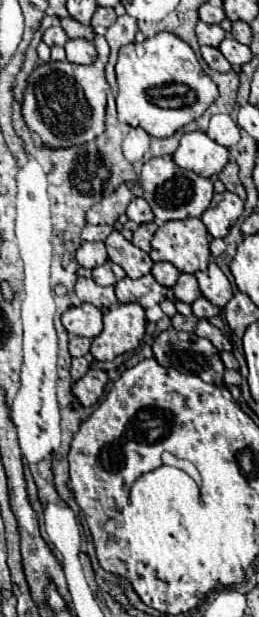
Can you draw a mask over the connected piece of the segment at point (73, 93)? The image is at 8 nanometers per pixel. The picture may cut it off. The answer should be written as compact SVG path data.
M95 34L94 44L97 50L94 65L72 65L68 61L50 61L30 75L22 115L26 127L32 131L34 139L40 141L42 145L50 147L80 145L86 141L94 141L94 137L104 133L104 111L108 91L104 65L108 61L110 49L105 37L99 34Z

